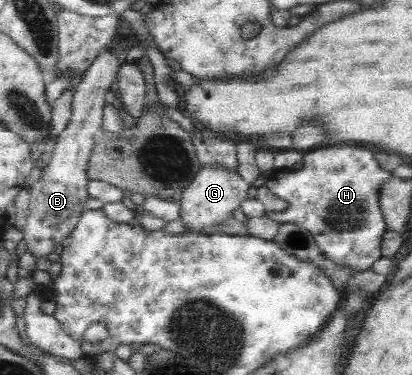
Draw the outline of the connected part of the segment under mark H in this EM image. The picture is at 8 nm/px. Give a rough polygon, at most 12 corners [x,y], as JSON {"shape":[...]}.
{"shape":[[321,148],[266,186],[263,216],[308,230],[325,258],[364,272],[382,258],[369,150]]}

